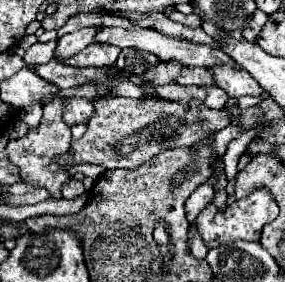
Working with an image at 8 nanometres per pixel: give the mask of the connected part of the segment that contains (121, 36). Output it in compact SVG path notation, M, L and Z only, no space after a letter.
M131 26L127 30L123 28L103 28L97 36L95 42L105 42L105 44L113 44L119 48L137 48L137 50L147 50L151 54L155 54L159 60L179 60L183 66L203 66L203 68L211 68L215 64L227 64L227 66L235 66L239 68L223 50L219 48L211 48L205 44L193 44L185 38L173 38L173 36L165 36L153 28L139 28L139 26Z

